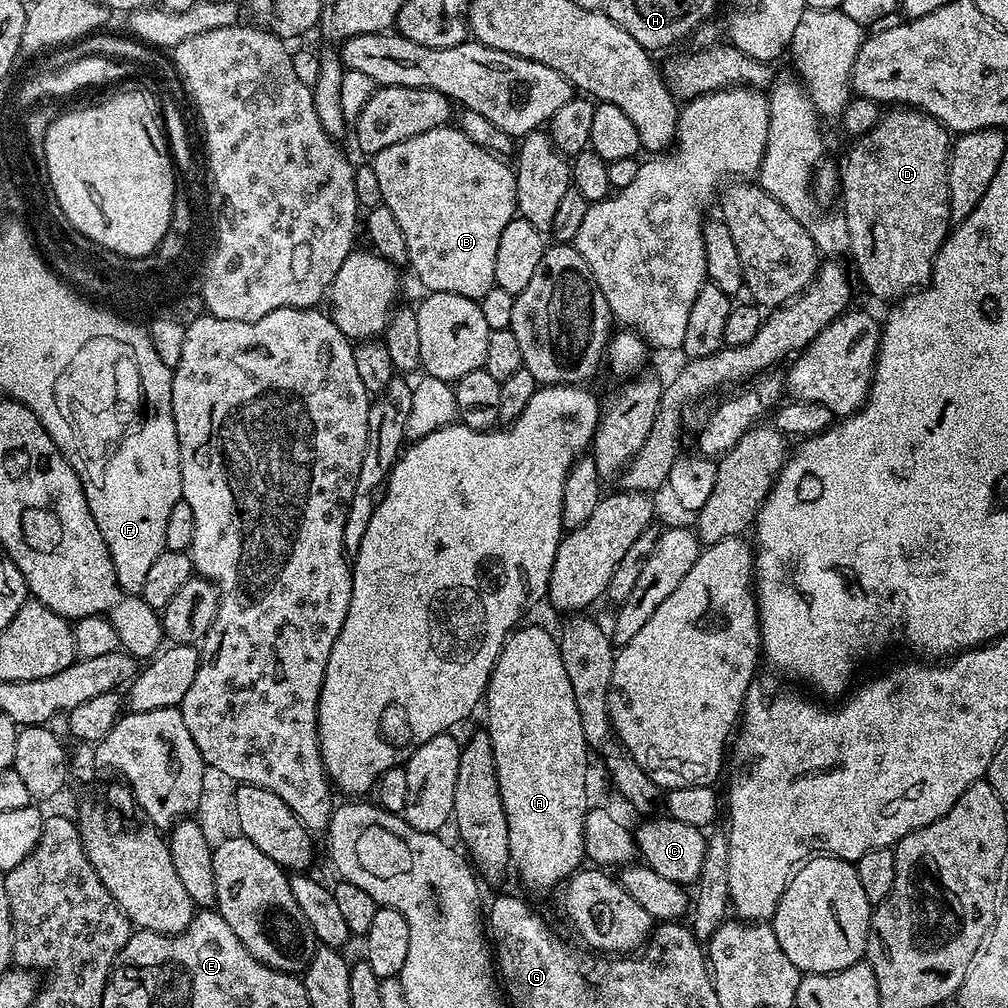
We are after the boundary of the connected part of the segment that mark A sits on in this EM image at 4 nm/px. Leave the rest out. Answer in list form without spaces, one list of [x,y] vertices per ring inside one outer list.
[[[532,624],[529,628],[520,626],[509,635],[504,642],[504,648],[500,651],[499,658],[492,671],[492,676],[488,680],[488,690],[486,693],[486,705],[488,704],[488,725],[486,731],[490,742],[494,746],[494,762],[496,763],[496,773],[498,774],[498,790],[502,794],[502,806],[506,810],[506,826],[510,834],[510,854],[511,863],[520,871],[520,880],[528,888],[556,888],[573,876],[576,871],[585,863],[584,855],[584,823],[586,814],[590,807],[588,801],[588,756],[590,749],[586,738],[582,734],[582,718],[578,718],[578,705],[574,703],[574,690],[570,686],[570,678],[566,678],[566,666],[562,666],[562,654],[555,635],[552,636],[544,628]]]

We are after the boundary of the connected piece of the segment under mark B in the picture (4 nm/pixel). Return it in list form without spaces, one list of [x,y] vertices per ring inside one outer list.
[[[445,126],[426,130],[426,134],[414,134],[414,138],[406,138],[402,142],[394,142],[394,146],[386,146],[386,150],[375,153],[370,163],[374,174],[378,174],[378,186],[382,190],[385,206],[398,218],[398,226],[402,226],[402,234],[406,238],[408,264],[416,271],[420,284],[428,292],[445,292],[446,294],[462,294],[462,298],[470,298],[479,302],[495,285],[494,258],[498,254],[498,238],[502,238],[502,230],[517,215],[516,211],[516,173],[507,159],[487,152],[482,146],[470,142],[466,134],[456,126]]]

